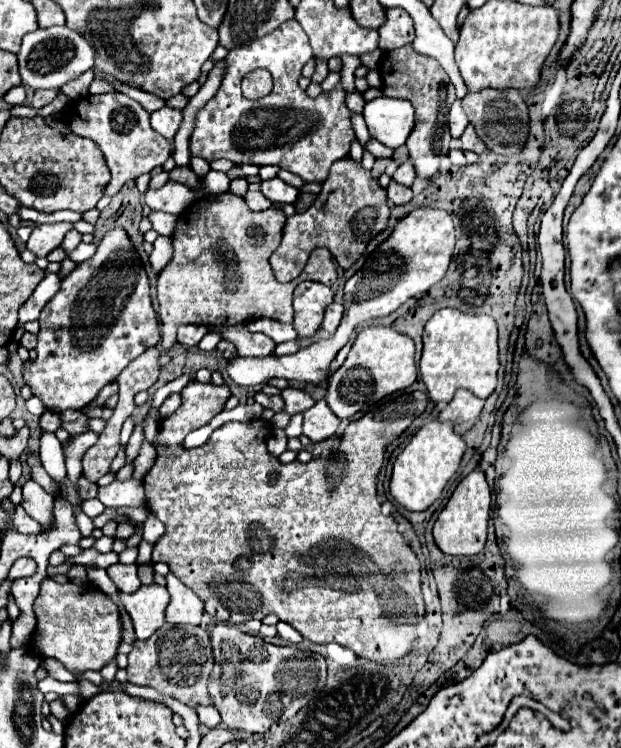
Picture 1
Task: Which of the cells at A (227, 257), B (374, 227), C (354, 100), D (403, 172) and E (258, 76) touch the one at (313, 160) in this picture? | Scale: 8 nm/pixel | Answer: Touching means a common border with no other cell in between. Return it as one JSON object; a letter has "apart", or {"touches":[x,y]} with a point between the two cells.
{"A":"apart","B":{"touches":[331,166]},"C":{"touches":[346,105]},"D":"apart","E":{"touches":[252,71]}}

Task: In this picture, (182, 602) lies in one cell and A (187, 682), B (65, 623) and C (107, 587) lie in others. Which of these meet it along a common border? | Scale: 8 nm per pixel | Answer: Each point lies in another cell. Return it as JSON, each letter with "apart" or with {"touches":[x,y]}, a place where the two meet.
{"A":{"touches":[182,623]},"B":"apart","C":"apart"}

